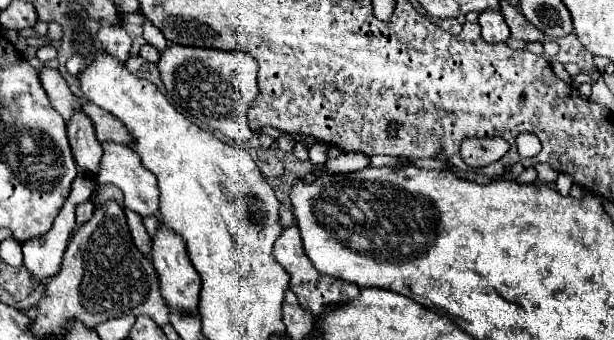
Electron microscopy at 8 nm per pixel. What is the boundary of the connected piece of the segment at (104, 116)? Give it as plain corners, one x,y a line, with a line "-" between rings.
84,103
82,111
84,111
84,115
88,115
92,119
92,125
94,125
94,131
96,131
96,139
100,143
116,141
116,143
124,143
126,145
130,141
124,125
120,121
116,121
104,109
100,109
100,107
92,105
92,103

